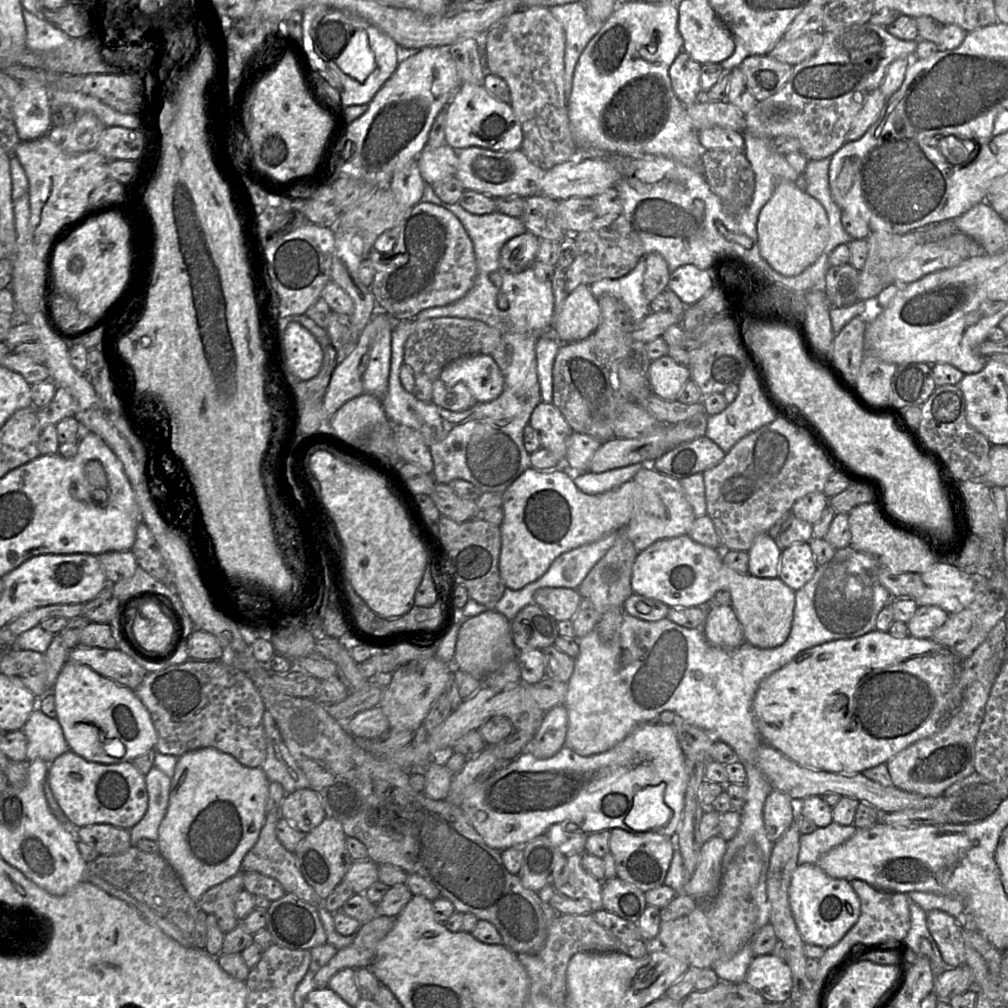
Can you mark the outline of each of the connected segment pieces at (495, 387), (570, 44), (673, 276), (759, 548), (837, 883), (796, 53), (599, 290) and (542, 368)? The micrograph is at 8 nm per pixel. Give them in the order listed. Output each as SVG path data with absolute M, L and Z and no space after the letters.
M476 354L461 357L442 369L438 378L447 386L463 383L476 401L497 399L503 392L504 377L491 355Z
M583 2L555 5L550 8L550 11L561 22L565 32L564 86L566 101L568 101L577 62L604 22L593 20L588 15Z
M686 264L671 272L668 287L689 306L704 298L714 289L714 284L710 271Z
M768 533L759 534L750 549L748 573L757 578L778 578L782 548Z
M798 864L788 887L790 909L804 943L825 949L837 944L860 915L860 900L846 879L827 875L817 864Z
M822 30L807 32L792 40L782 38L768 52L768 55L794 66L813 56L820 48L823 38Z
M643 257L626 275L597 281L589 286L590 291L596 299L605 293L612 295L626 307L633 322L642 321L651 312L643 289L645 271L646 260Z
M541 337L536 343L537 375L540 384L541 402L551 403L553 398L553 365L560 342Z

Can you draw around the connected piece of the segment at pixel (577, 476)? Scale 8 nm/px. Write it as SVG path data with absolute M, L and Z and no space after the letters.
M636 463L602 473L589 471L573 473L573 482L587 495L601 494L632 480L635 474L645 466L645 463Z

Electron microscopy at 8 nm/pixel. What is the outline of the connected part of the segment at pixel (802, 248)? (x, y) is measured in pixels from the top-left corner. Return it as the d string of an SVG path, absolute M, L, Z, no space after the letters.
M782 180L778 182L771 198L760 212L757 232L761 256L774 270L783 275L792 276L802 273L822 254L829 236L829 221L819 201L800 189L795 182Z

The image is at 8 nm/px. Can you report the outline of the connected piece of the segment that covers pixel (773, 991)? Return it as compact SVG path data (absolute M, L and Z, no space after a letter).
M773 954L754 957L744 982L757 990L768 1002L782 1003L791 997L791 969L785 961Z

